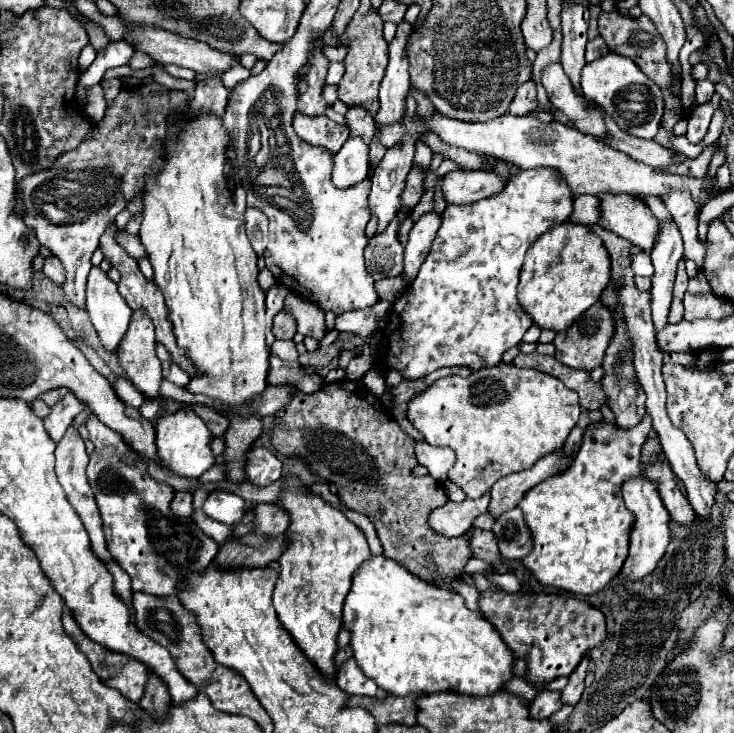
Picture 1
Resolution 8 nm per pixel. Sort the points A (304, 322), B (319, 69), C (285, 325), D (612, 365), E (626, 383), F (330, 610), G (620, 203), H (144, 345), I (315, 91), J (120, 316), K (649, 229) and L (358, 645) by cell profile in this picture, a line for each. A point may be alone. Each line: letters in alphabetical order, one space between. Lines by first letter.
A
B I
C
D E
F
G K
H
J
L

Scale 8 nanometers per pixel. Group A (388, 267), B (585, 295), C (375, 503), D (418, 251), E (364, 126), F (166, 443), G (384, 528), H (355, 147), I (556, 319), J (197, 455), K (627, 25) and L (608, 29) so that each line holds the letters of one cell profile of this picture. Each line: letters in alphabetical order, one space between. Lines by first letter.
A
B I
C G
D
E
F J
H
K L

